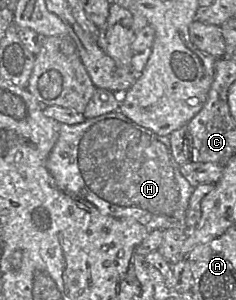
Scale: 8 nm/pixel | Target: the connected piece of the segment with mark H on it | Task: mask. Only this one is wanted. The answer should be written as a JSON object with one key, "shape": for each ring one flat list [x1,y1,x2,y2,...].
{"shape":[[119,110,85,118,78,124,60,123,58,139,50,151,46,166,57,186,93,204,102,214,133,218,148,231,186,227,186,211,193,186,180,172,170,146,169,136,157,135,130,120]]}

